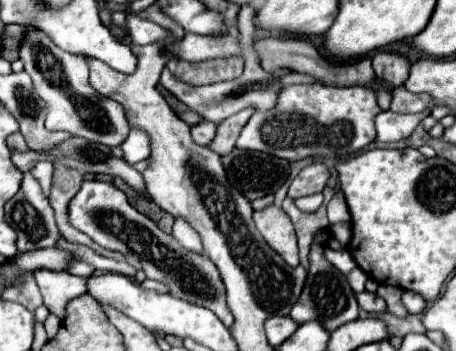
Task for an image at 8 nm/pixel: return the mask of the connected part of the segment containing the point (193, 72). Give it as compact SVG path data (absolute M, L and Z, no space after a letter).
M235 54L233 58L213 58L207 62L181 62L173 58L167 62L167 68L189 86L203 86L237 78L243 72L243 56Z

